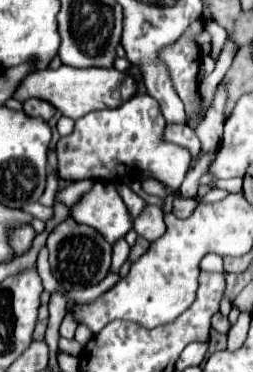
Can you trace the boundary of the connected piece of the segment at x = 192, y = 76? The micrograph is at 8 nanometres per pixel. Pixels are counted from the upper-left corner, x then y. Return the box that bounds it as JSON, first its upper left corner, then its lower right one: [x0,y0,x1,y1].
[158,18,204,130]

